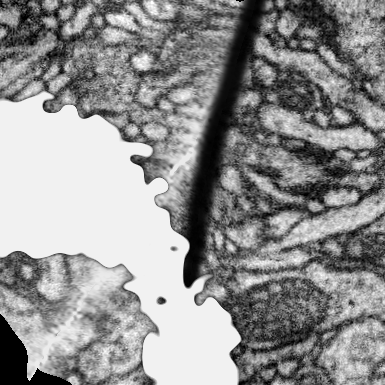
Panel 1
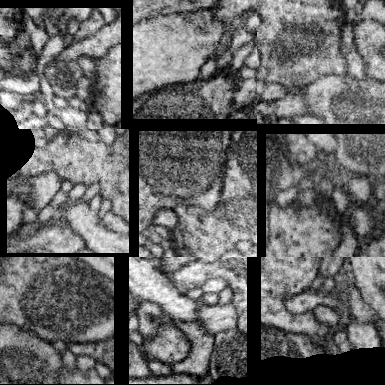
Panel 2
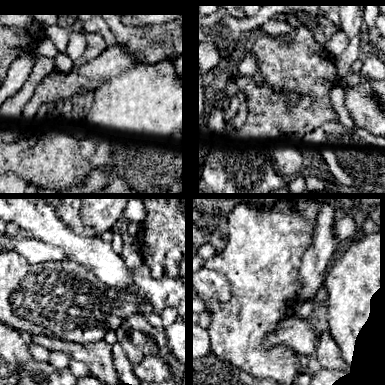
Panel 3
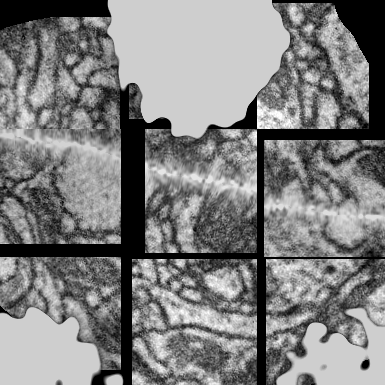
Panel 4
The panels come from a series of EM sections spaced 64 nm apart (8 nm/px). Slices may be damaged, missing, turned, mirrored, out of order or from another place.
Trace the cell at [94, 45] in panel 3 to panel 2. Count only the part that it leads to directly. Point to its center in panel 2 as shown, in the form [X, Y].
[93, 25]

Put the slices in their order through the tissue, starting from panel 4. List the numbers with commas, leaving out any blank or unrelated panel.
4, 1, 3, 2

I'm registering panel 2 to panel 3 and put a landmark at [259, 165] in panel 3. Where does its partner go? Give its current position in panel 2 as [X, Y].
[271, 163]

